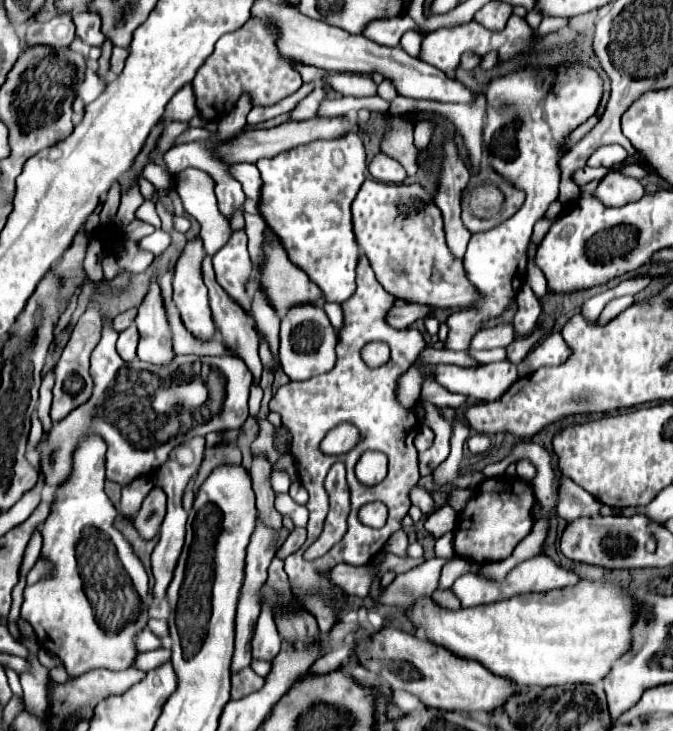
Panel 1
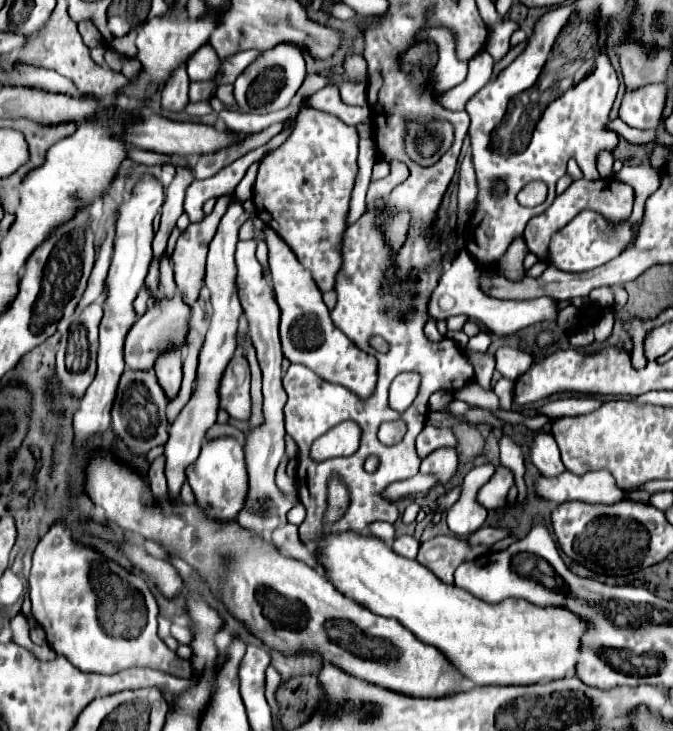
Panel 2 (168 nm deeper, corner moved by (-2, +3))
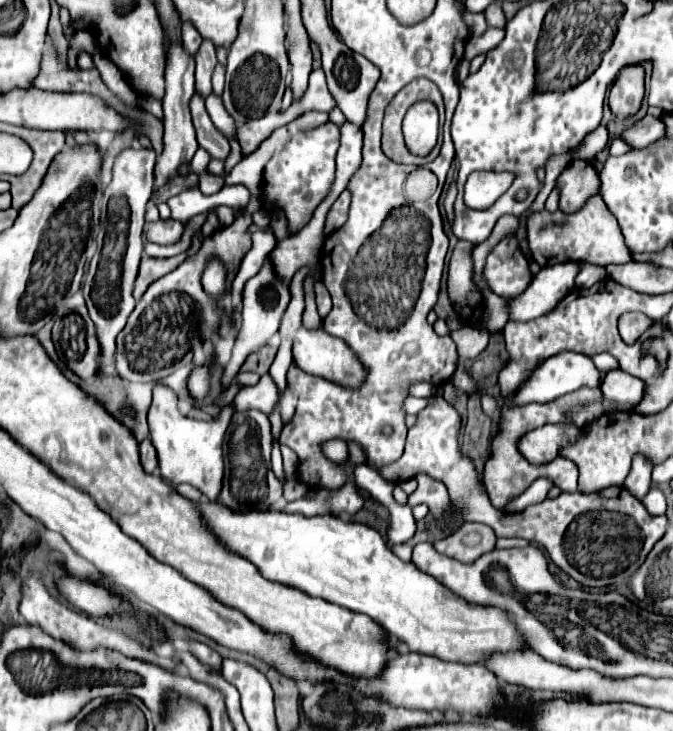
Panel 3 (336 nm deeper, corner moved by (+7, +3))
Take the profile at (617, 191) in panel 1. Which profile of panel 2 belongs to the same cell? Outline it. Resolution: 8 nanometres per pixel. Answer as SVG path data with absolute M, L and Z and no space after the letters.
M585 178L575 180L561 196L555 198L555 202L543 214L539 214L539 216L535 216L535 218L529 220L529 224L525 228L525 234L523 234L523 240L525 240L527 248L533 254L537 254L539 258L543 258L547 254L547 246L549 246L551 236L559 228L563 228L571 218L575 218L577 212L583 210L581 206L585 206L589 210L595 210L595 212L603 214L609 220L625 220L627 216L631 216L633 198L635 198L633 196L633 188L629 184L617 180L617 178L605 178L605 180L597 180L597 182L591 182L591 180L585 180Z

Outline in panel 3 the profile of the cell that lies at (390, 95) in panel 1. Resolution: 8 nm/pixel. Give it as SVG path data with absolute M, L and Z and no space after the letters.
M500 28L486 30L482 36L470 37L465 45L464 58L470 61L478 54L486 54L496 44L500 44L502 38L504 38L504 30L500 30Z

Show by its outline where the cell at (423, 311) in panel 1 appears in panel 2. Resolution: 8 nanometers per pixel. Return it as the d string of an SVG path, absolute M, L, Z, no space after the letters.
M463 250L455 258L455 262L443 272L443 278L439 280L437 288L433 290L433 294L429 298L429 316L433 320L445 320L449 316L465 314L471 320L483 324L487 330L491 330L493 334L499 334L499 336L507 336L507 334L523 330L531 324L539 324L539 322L557 318L557 308L555 308L557 302L555 300L549 300L549 298L535 298L535 300L525 300L525 302L495 300L495 298L485 296L479 290L477 278L479 278L479 264L471 258L471 254L467 250Z

